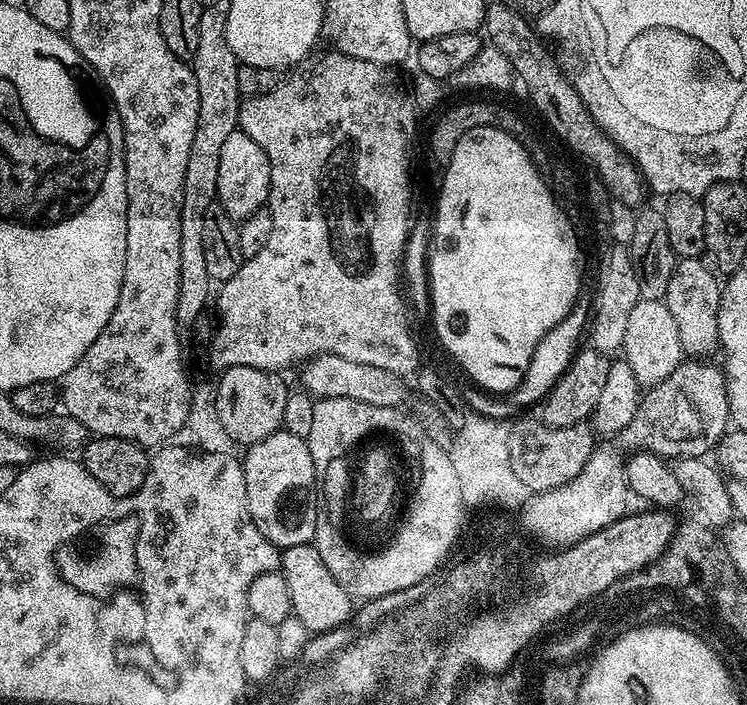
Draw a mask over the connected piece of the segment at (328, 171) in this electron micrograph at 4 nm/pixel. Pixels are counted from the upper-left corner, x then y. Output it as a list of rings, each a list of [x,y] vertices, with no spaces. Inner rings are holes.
[[[313,51],[309,56],[295,65],[281,79],[270,94],[258,94],[247,97],[240,105],[239,131],[250,134],[266,154],[270,162],[270,194],[266,210],[272,215],[272,233],[266,246],[258,254],[247,257],[243,266],[234,274],[234,278],[223,281],[214,296],[216,312],[220,315],[220,325],[212,336],[212,345],[208,348],[208,360],[216,370],[234,366],[254,366],[267,372],[280,372],[284,368],[295,369],[314,356],[337,356],[350,362],[362,362],[363,365],[378,366],[390,370],[394,375],[408,378],[421,367],[420,348],[412,337],[412,324],[408,321],[408,312],[404,309],[402,299],[402,265],[404,248],[412,234],[412,111],[403,97],[391,96],[382,88],[384,79],[379,77],[376,68],[362,64],[344,52]]]

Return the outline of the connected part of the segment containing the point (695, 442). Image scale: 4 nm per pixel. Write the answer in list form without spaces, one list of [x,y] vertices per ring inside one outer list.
[[[685,359],[670,378],[651,385],[641,395],[640,409],[630,418],[630,426],[616,433],[615,443],[629,444],[629,449],[647,450],[665,458],[707,457],[730,428],[724,369],[719,363],[712,363],[716,362]]]

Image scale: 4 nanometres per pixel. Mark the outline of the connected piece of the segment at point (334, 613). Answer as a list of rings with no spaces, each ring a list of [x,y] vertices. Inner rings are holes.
[[[315,543],[283,549],[279,571],[283,572],[286,587],[290,590],[292,615],[300,619],[302,626],[306,626],[309,633],[319,634],[334,630],[353,616],[353,597],[334,578],[334,574],[326,570],[326,562],[322,562],[322,554],[318,554]]]

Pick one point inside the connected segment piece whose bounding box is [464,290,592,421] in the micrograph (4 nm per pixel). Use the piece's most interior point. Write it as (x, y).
(554, 354)

